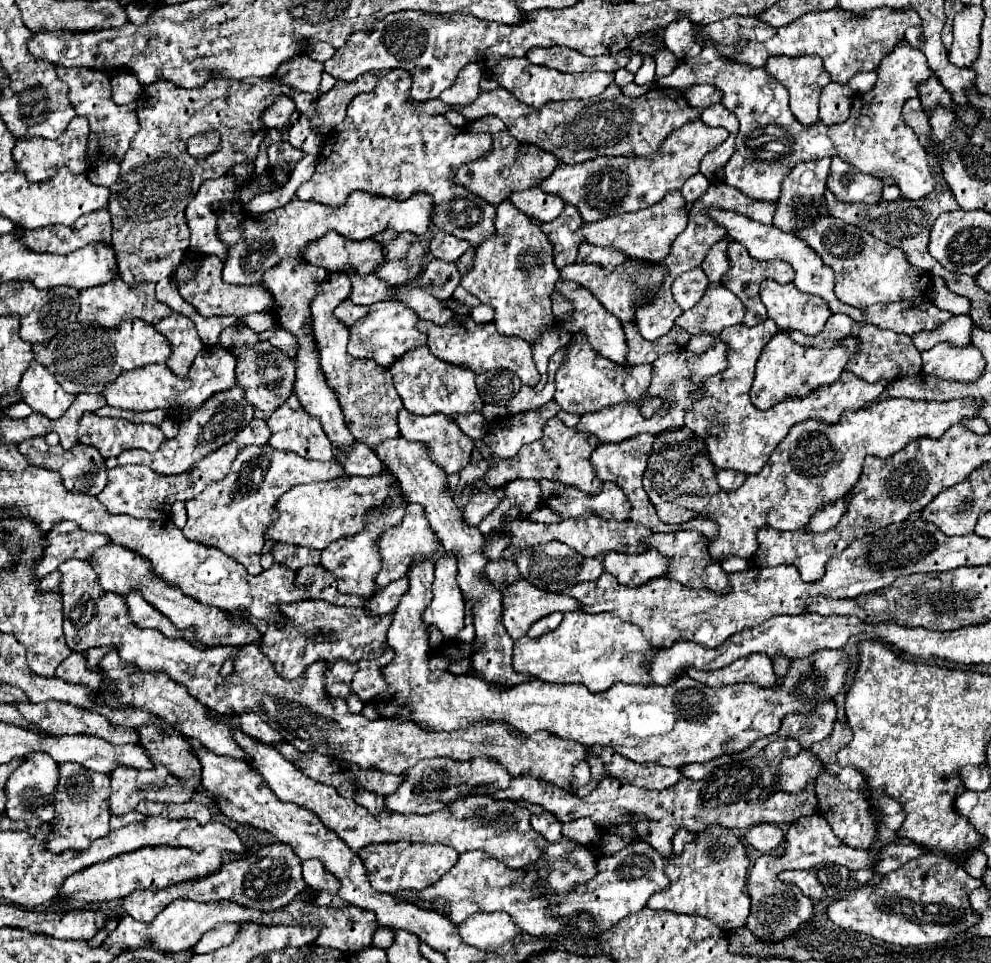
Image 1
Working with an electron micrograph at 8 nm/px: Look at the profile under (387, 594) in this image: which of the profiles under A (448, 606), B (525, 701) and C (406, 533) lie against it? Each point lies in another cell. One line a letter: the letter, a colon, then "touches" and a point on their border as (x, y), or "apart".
A: apart
B: touches (403, 593)
C: touches (392, 581)

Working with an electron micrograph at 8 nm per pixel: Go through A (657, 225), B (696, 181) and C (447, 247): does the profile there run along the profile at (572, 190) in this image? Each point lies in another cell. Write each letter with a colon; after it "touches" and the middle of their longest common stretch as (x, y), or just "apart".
A: touches (631, 211)
B: touches (688, 178)
C: apart

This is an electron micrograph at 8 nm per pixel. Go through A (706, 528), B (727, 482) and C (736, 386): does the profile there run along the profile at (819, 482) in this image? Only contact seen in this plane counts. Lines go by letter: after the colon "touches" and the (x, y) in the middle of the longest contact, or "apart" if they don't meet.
A: touches (714, 521)
B: touches (736, 488)
C: touches (805, 421)

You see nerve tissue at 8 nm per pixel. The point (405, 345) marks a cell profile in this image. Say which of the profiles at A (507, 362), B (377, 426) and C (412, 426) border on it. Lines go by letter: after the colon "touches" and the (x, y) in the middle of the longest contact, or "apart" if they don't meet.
A: touches (422, 331)
B: touches (363, 357)
C: apart

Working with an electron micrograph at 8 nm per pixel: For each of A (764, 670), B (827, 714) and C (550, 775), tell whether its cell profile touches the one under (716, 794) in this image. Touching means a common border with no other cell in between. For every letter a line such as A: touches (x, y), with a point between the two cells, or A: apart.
A: apart
B: touches (792, 738)
C: touches (544, 781)

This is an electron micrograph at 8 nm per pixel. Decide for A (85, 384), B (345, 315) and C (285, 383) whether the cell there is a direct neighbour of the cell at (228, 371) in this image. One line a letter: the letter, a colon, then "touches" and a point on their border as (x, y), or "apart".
A: touches (132, 370)
B: apart
C: touches (235, 365)

